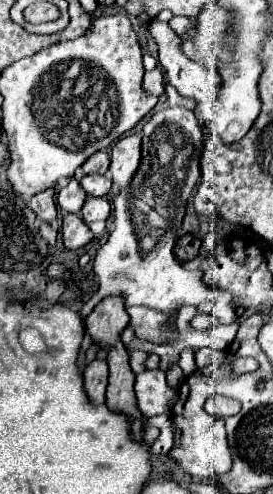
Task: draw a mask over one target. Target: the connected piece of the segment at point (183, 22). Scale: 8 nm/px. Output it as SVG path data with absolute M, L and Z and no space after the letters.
M173 17L169 21L169 25L171 25L173 31L177 31L177 35L185 35L193 27L193 19L189 19L189 17Z

